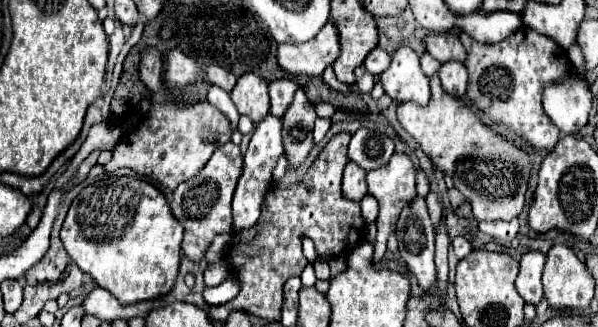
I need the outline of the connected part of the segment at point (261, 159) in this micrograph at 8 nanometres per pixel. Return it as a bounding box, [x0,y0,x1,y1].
[232,114,284,230]

